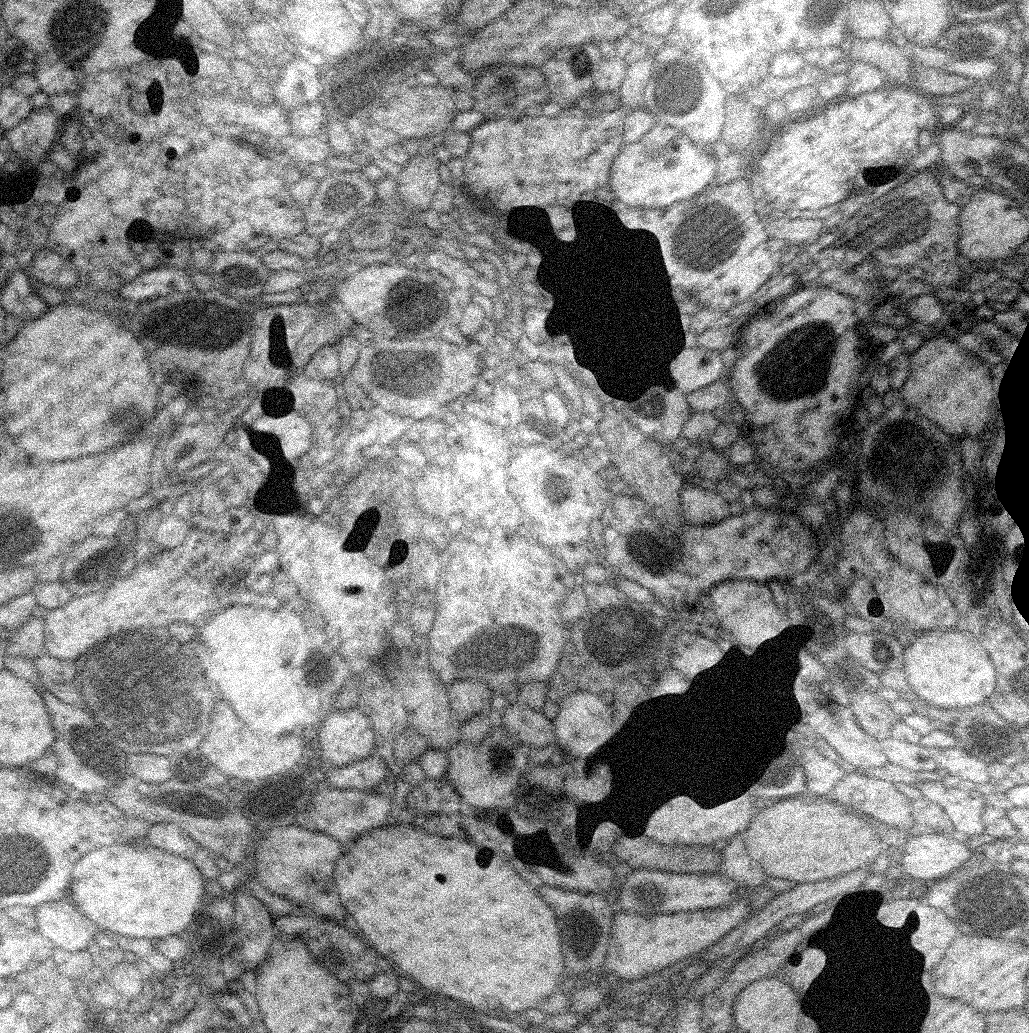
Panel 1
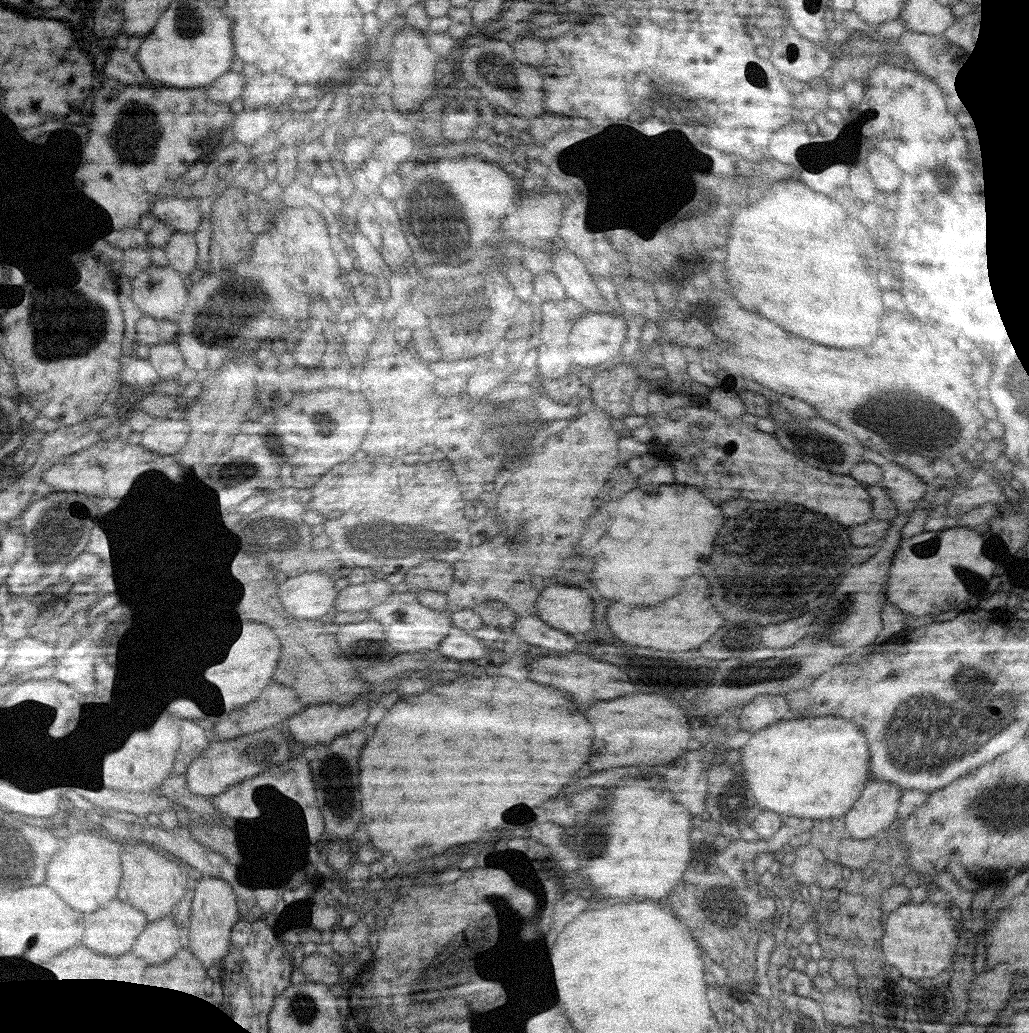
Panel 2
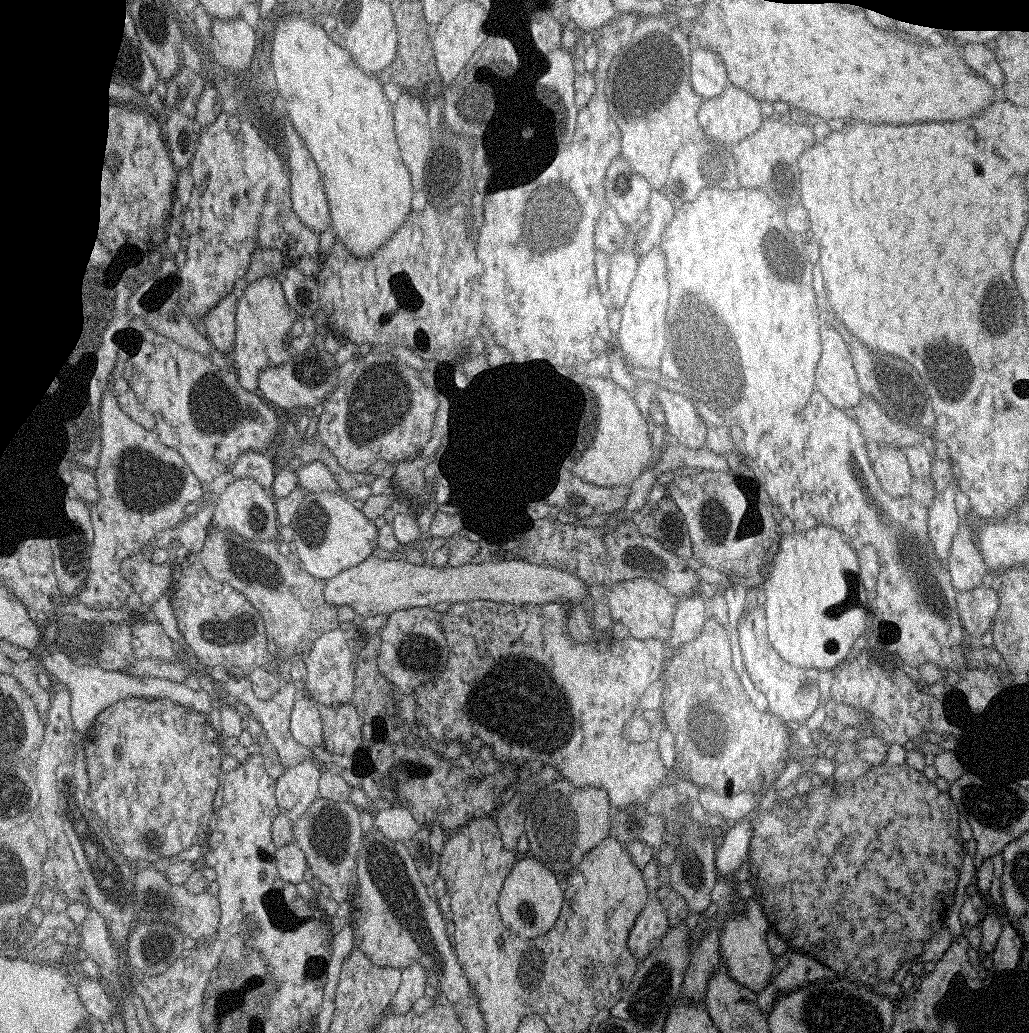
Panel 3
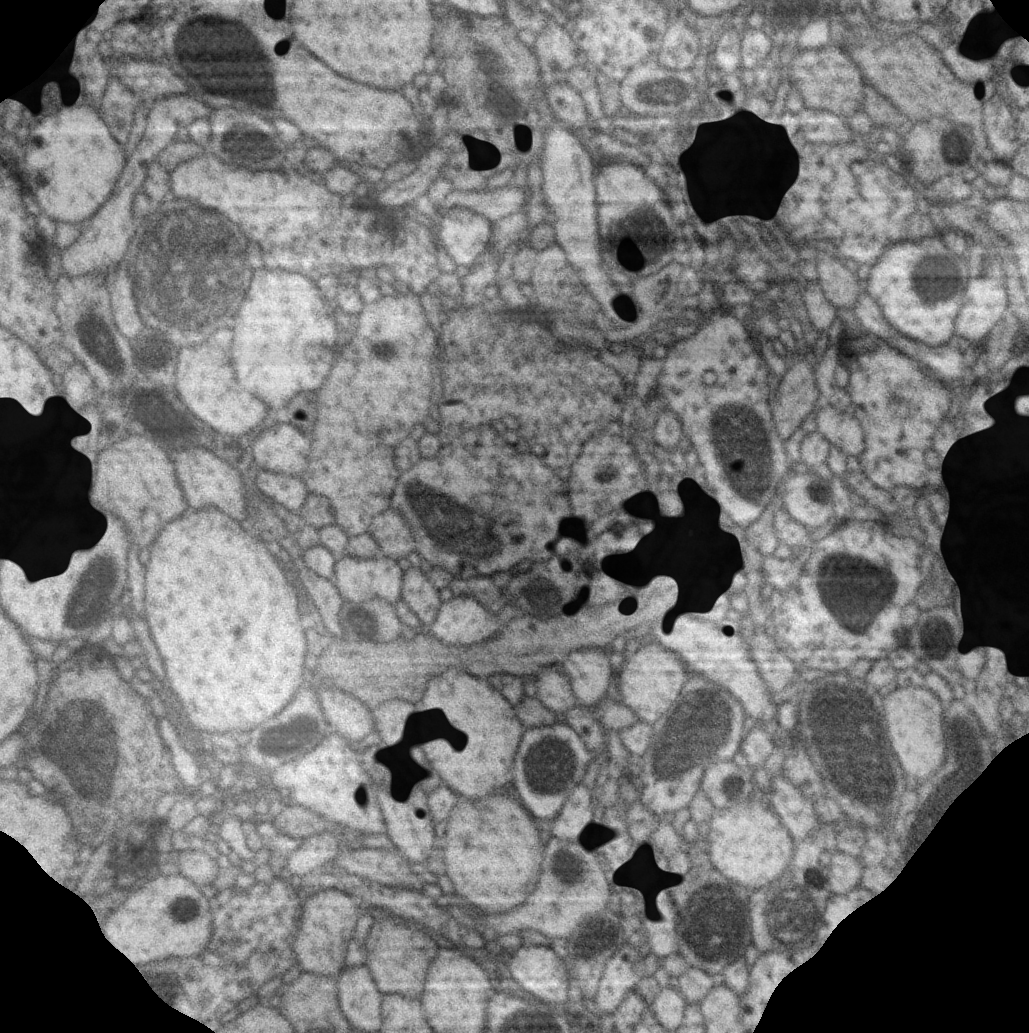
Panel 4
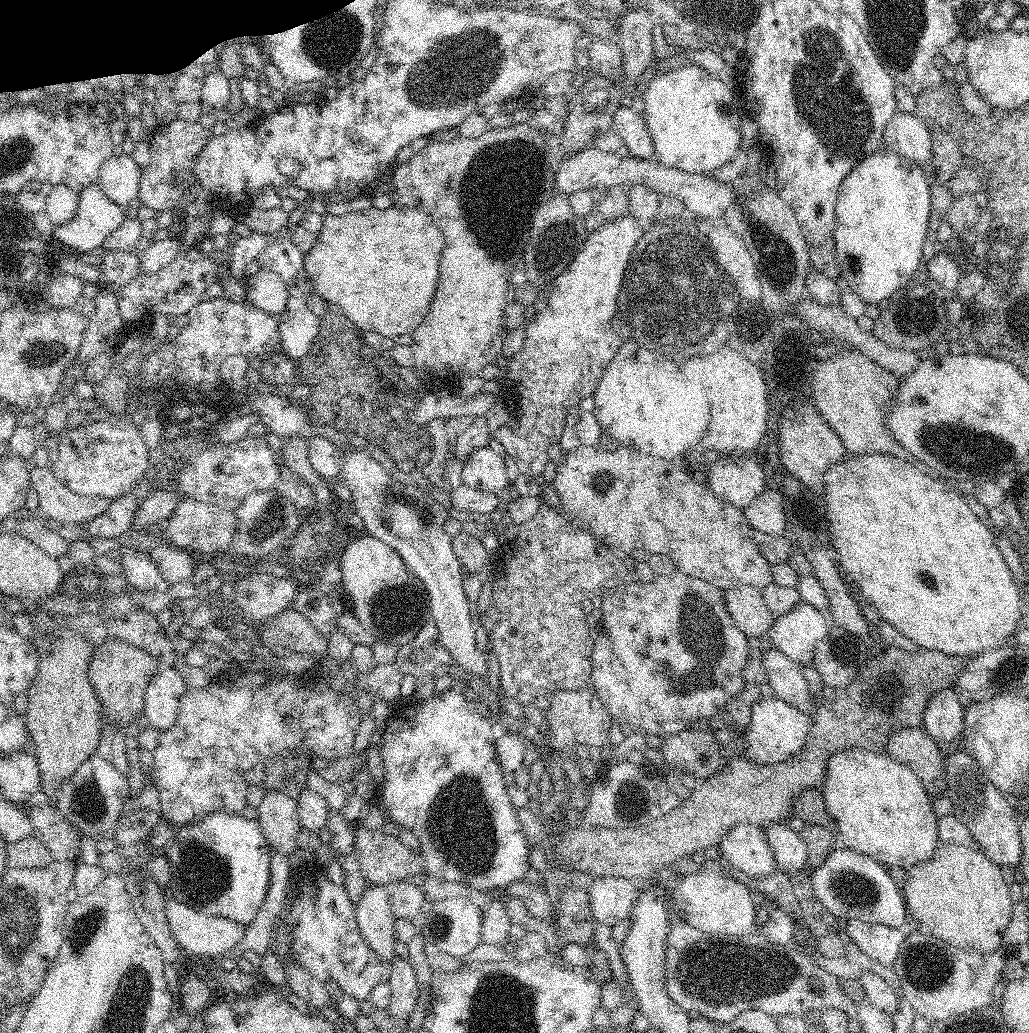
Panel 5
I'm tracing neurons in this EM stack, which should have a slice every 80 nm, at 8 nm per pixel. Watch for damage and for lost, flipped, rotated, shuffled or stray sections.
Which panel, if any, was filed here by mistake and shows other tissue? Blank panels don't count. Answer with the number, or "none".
3

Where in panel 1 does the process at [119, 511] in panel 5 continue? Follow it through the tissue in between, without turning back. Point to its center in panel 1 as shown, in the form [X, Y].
[300, 85]

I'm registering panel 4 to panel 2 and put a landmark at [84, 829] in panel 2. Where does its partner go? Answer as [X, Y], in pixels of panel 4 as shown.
[483, 963]

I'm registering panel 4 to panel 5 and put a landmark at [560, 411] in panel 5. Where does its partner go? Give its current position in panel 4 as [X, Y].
[357, 264]

